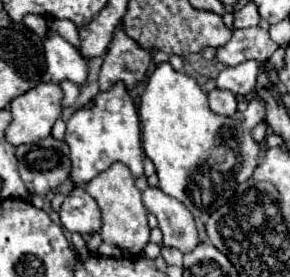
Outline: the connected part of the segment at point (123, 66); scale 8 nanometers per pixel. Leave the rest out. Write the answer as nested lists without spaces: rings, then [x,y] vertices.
[[[117,27],[107,55],[103,59],[103,67],[99,71],[101,91],[107,91],[119,79],[131,89],[147,75],[149,65],[151,51],[141,47],[139,43],[133,43],[133,39],[125,35],[123,27]]]

